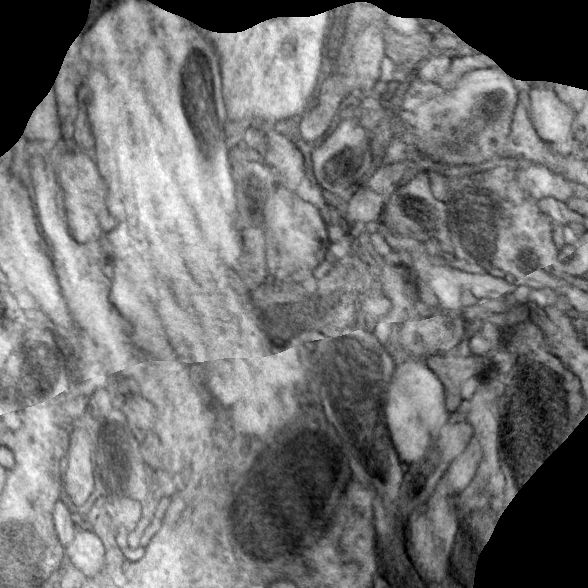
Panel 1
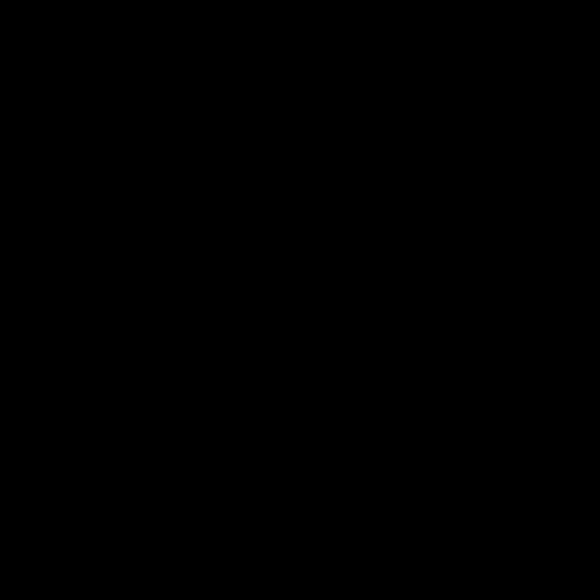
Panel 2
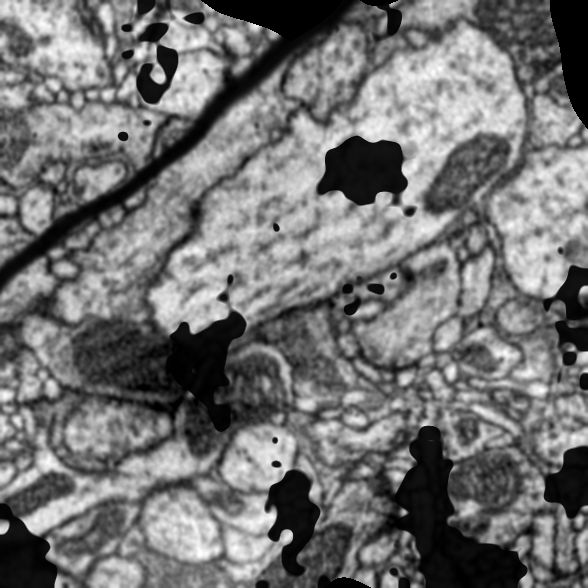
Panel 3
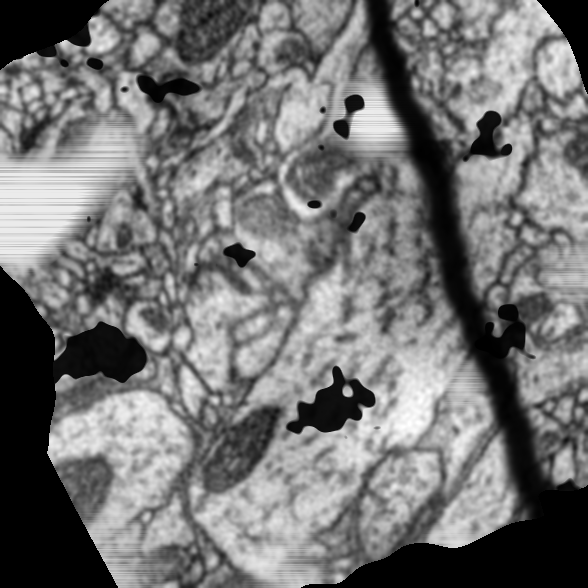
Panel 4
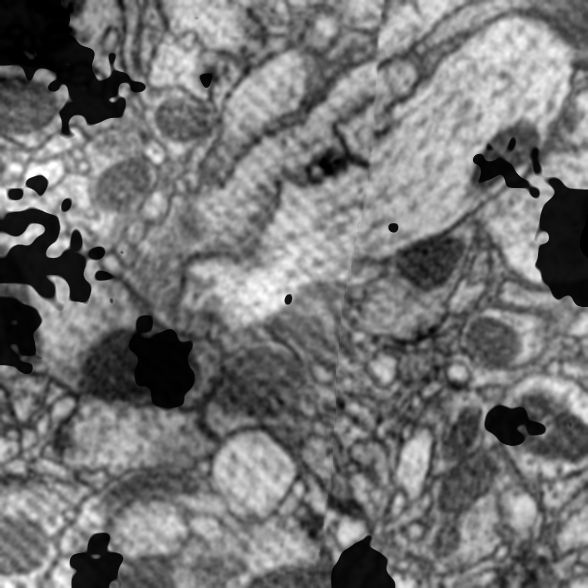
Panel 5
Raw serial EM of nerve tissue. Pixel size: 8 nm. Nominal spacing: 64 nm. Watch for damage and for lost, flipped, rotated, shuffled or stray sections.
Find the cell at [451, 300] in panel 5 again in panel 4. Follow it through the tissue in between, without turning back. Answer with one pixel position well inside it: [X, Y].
[192, 390]

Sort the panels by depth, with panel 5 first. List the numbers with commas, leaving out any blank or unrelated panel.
5, 1, 3, 4

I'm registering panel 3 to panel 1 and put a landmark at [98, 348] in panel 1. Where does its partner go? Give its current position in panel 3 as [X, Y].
[195, 163]

